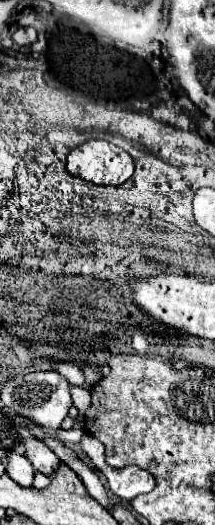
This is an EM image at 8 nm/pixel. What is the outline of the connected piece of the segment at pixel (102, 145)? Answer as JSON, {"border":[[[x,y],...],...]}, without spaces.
{"border":[[[88,140],[68,154],[66,168],[82,180],[120,186],[134,174],[134,160],[126,150],[108,140]]]}

